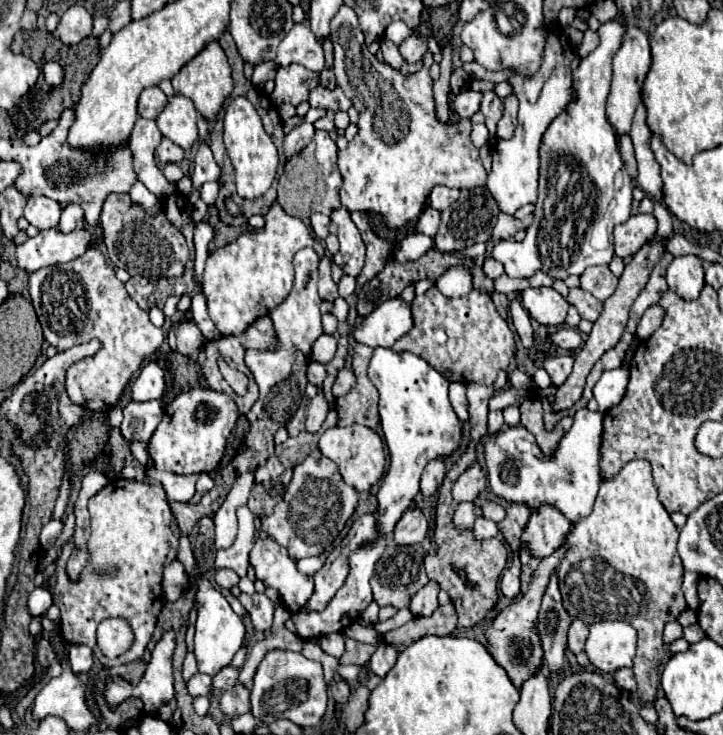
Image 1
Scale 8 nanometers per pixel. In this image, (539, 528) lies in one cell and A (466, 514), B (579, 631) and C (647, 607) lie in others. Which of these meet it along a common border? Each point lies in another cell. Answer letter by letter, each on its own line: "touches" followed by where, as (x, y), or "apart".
A: apart
B: apart
C: touches (567, 534)

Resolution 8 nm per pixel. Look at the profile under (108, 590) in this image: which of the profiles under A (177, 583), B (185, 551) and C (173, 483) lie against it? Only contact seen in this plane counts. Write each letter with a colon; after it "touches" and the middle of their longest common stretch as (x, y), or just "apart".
A: touches (162, 578)
B: touches (178, 547)
C: touches (163, 490)

